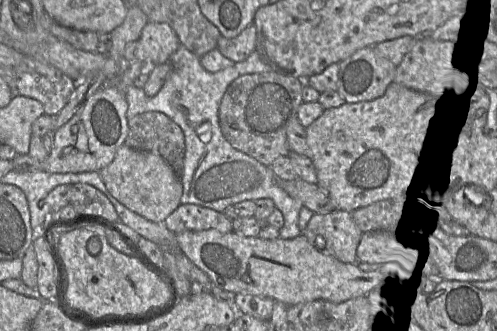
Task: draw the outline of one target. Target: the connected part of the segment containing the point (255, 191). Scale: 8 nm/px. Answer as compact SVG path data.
M182 44L169 60L172 71L160 91L149 97L142 88L130 85L125 92L128 103L127 119L137 114L158 111L172 119L185 136L184 169L180 176L183 193L181 204L194 204L224 212L228 207L245 200L270 198L284 216L280 238L293 239L301 235L299 212L301 202L290 197L278 184L270 166L236 150L225 139L219 124L219 106L227 87L239 76L272 71L256 51L247 59L217 72L207 71L198 56Z

